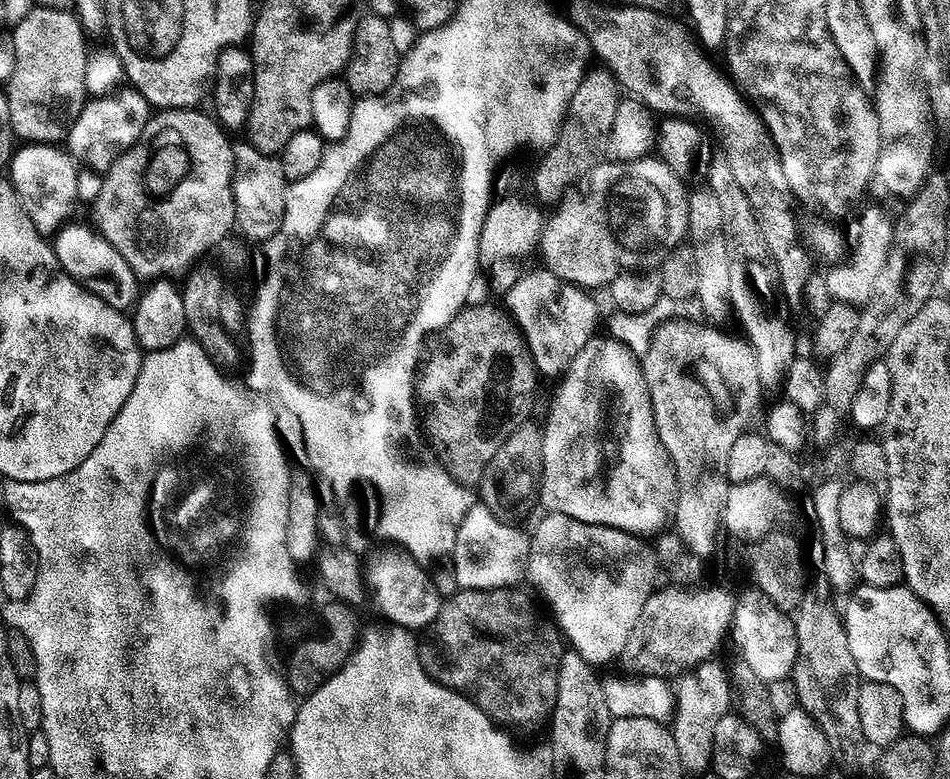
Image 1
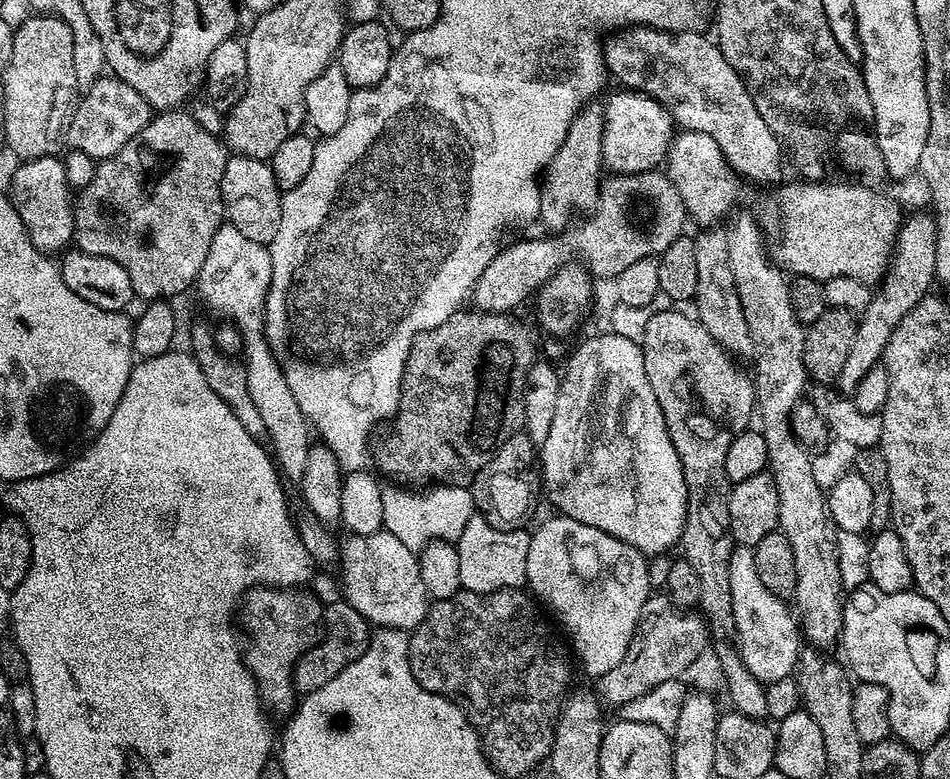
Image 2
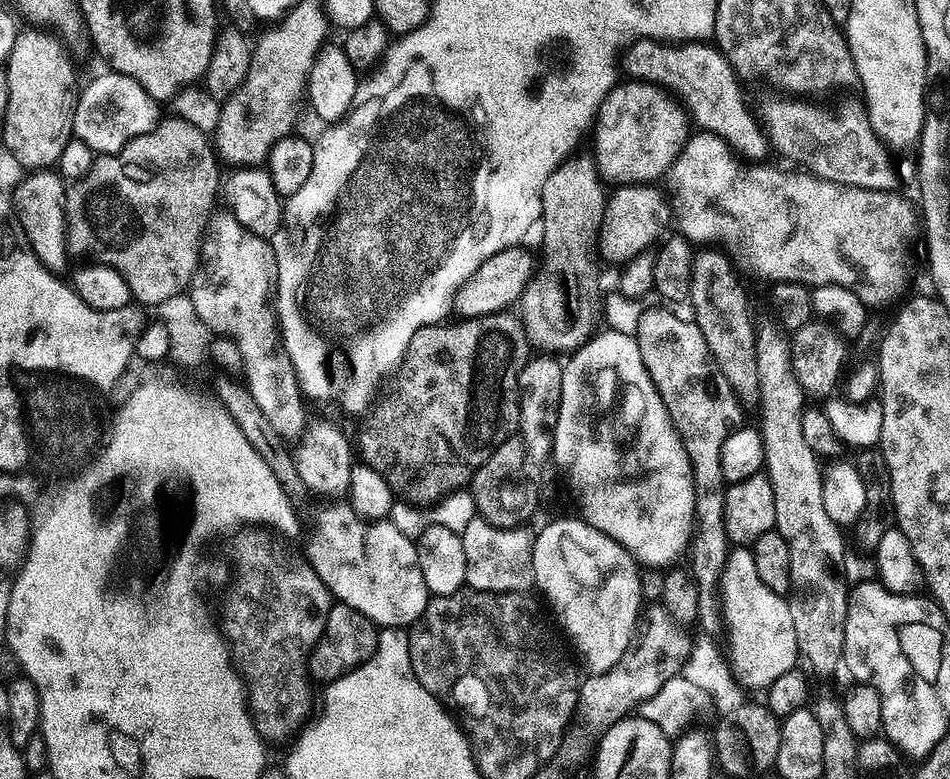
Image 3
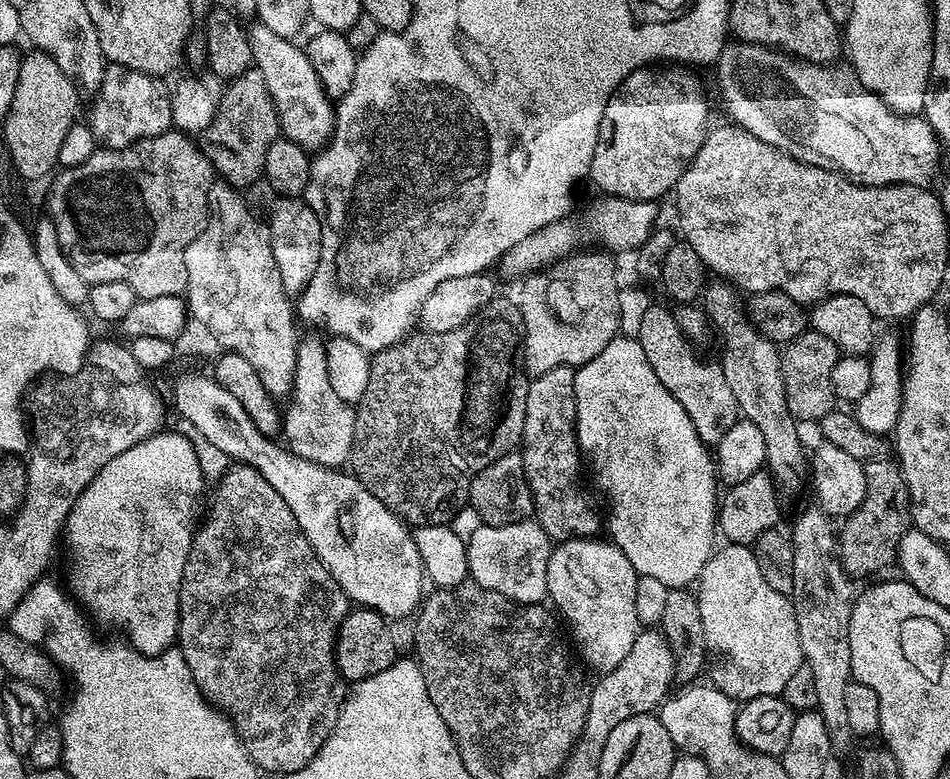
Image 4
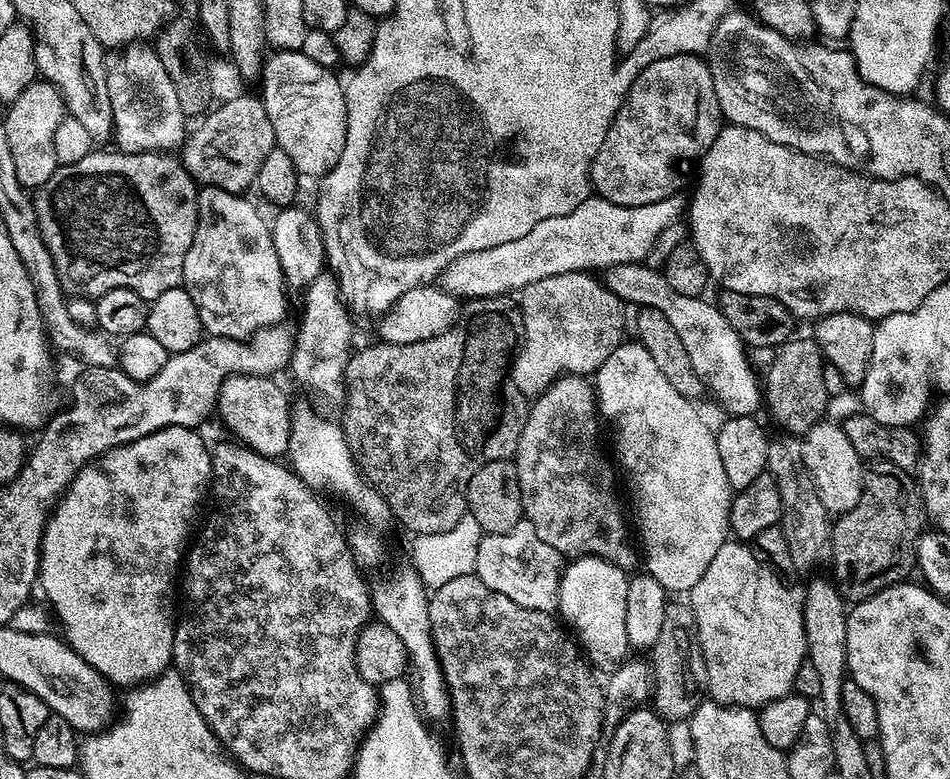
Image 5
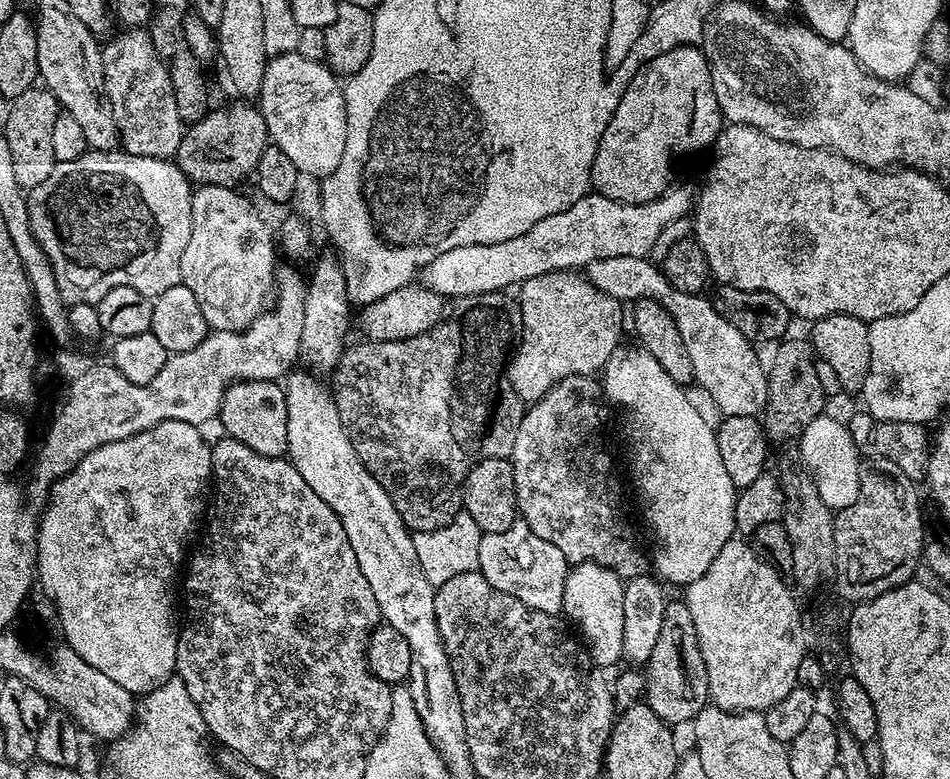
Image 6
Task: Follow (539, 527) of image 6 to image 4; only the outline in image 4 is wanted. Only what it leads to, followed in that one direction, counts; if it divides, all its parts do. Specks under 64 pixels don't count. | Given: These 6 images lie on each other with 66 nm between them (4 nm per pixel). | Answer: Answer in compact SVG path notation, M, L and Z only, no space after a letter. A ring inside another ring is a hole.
M569 366L546 370L546 374L531 377L526 398L526 422L522 455L524 473L532 491L534 519L543 535L559 542L572 537L595 537L602 528L602 512L584 489L580 477L582 456L574 439L576 399L572 383L575 371Z

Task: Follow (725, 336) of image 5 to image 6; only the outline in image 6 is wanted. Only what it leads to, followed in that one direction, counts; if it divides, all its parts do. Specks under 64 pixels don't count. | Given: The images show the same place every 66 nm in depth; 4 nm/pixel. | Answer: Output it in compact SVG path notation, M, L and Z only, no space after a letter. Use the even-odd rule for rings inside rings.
M616 256L604 259L596 259L584 267L584 275L596 289L602 290L604 294L609 294L615 300L621 302L635 302L641 299L658 302L674 318L677 339L680 340L681 349L690 358L693 381L702 385L707 394L712 398L720 414L732 417L750 417L761 415L767 407L768 402L768 378L767 371L760 364L757 354L754 352L752 342L726 318L713 308L709 297L701 293L682 292L678 290L665 277L663 269L659 265L650 261L647 257Z

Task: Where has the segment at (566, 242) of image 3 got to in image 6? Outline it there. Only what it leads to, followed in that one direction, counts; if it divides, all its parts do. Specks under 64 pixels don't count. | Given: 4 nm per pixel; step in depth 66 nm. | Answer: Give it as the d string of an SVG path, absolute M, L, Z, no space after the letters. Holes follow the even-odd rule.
M579 271L544 273L520 284L518 291L520 291L520 300L518 299L520 321L524 329L520 335L520 343L516 345L510 357L508 369L510 380L514 382L514 389L523 401L541 400L559 380L565 380L567 376L592 376L599 373L612 351L621 343L621 301L596 289Z

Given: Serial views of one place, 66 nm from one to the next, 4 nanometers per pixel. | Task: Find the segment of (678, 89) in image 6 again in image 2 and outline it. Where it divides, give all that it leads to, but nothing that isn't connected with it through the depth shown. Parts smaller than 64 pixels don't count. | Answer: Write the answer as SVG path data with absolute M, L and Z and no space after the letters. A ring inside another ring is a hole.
M619 90L602 108L604 113L604 129L602 130L602 164L609 173L635 176L639 172L652 172L665 163L668 151L674 141L674 116L664 105L644 91Z

